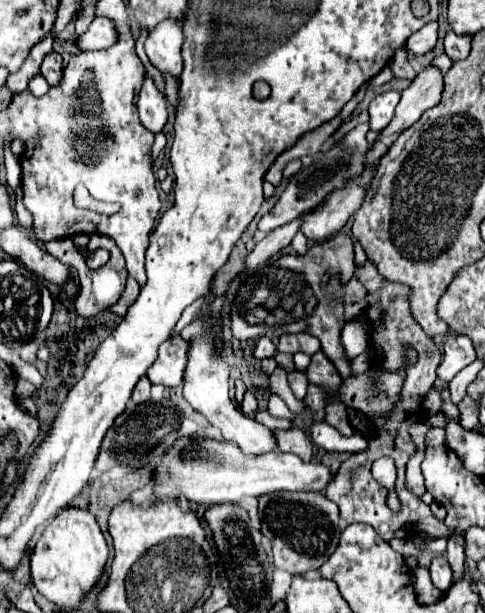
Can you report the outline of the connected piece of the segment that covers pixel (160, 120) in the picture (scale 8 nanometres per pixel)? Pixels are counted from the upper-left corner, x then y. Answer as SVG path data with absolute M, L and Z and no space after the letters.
M148 73L144 77L144 83L142 83L142 89L140 89L140 95L138 95L138 113L140 113L142 125L146 129L150 129L152 133L162 131L162 127L168 119L166 99Z

